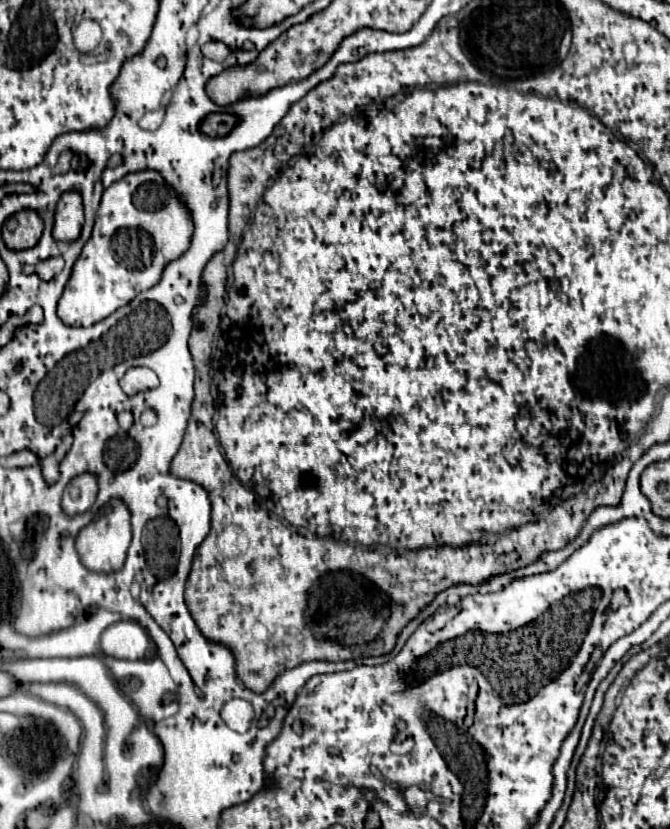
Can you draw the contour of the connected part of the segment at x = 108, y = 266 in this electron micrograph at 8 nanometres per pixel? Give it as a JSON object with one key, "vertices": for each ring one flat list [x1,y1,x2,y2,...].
{"vertices":[[137,171,105,189,95,217,95,227,77,257,57,315,71,327,89,327,127,305,141,291,159,283,167,263,179,259,191,245,193,223,189,207,159,171]]}

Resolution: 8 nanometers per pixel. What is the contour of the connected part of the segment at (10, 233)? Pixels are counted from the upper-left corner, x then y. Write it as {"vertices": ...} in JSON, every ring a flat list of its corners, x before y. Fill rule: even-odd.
{"vertices":[[19,211,3,225,3,241,11,251,31,249,39,243,43,221,35,211]]}

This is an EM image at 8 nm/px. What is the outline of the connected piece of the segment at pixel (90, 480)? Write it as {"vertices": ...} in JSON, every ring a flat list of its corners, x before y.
{"vertices":[[79,475,75,477,63,491,61,507,65,515,73,517,91,509,97,497,97,479,95,475]]}

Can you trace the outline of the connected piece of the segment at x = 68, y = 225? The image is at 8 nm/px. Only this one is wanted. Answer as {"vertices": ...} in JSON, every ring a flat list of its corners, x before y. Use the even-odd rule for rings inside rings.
{"vertices":[[75,191,63,193,55,209,55,225,53,237,63,243,71,243,81,235,85,217,83,217,83,201,81,195]]}

